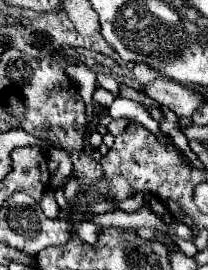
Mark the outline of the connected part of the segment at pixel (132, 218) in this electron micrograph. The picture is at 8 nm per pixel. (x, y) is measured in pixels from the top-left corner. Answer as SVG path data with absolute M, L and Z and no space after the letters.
M145 206L135 212L113 210L113 212L105 212L99 216L89 216L89 220L97 222L99 226L105 226L105 228L111 228L111 226L115 226L115 228L157 228L161 232L169 232L169 228L163 224L163 220L157 218Z

